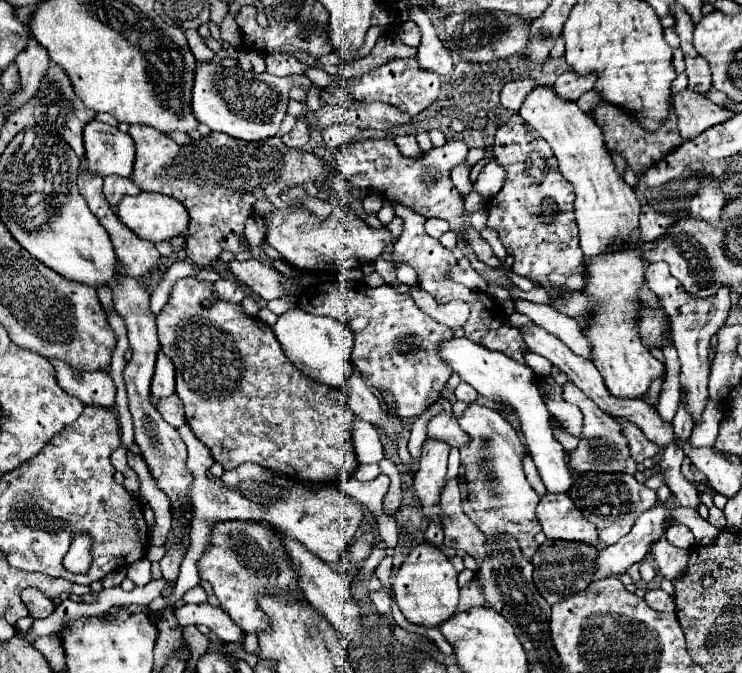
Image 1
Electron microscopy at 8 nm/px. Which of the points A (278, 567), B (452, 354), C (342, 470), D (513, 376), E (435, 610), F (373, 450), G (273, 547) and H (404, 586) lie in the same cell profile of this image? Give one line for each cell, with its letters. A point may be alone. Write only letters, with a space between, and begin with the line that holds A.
A G
B D
C
E H
F

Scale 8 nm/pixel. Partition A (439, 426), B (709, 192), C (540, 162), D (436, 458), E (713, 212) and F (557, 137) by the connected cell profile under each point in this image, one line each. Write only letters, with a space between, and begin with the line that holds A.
A
B E
C
D
F

